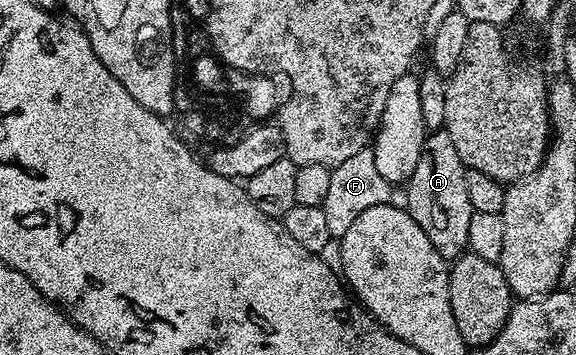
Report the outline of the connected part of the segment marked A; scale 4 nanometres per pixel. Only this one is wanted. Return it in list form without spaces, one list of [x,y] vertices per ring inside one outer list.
[[[444,130],[429,131],[424,137],[418,166],[414,166],[414,174],[406,181],[406,189],[408,188],[406,210],[410,214],[410,218],[414,218],[414,222],[418,222],[418,226],[422,226],[426,238],[430,238],[430,242],[434,242],[434,250],[438,250],[438,254],[442,254],[444,259],[449,262],[464,255],[470,238],[470,218],[473,210],[470,206],[470,198],[466,194],[466,174],[468,171],[462,160],[458,158],[457,150],[454,150],[450,134]]]

